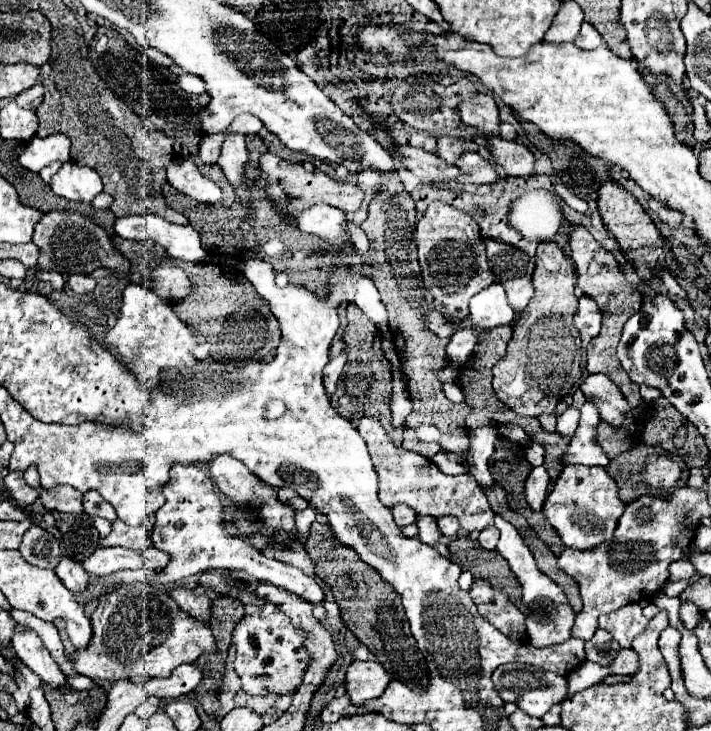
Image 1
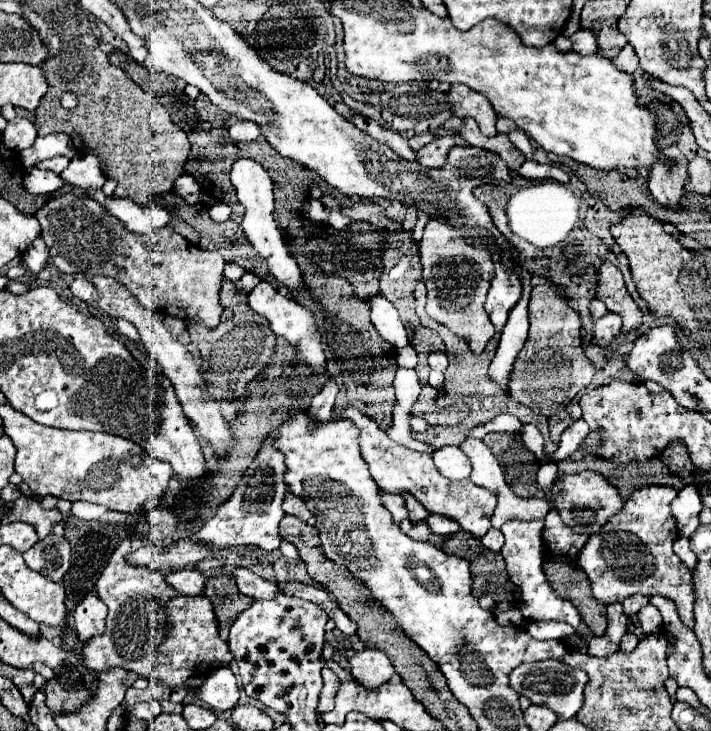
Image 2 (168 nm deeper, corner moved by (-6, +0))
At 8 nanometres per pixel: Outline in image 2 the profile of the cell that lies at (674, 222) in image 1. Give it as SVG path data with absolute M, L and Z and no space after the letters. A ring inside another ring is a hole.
M654 164L648 176L648 188L652 196L668 208L676 208L680 198L684 196L684 182L686 182L686 172L670 172L662 170L662 164Z

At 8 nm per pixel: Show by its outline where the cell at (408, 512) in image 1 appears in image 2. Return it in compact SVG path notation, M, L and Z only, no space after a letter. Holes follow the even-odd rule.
M384 492L384 494L382 494L382 504L384 504L384 508L392 514L392 518L394 518L396 522L402 522L402 520L408 516L408 510L406 510L406 506L404 506L404 498L402 498L402 496Z

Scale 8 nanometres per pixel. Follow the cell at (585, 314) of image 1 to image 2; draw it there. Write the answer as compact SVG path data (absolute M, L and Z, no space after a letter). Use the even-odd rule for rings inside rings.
M610 312L608 316L604 316L604 318L600 318L600 320L594 320L592 332L594 332L596 344L602 346L602 348L606 348L606 346L610 346L612 340L622 332L622 318L620 318L618 314L612 314L612 312Z

